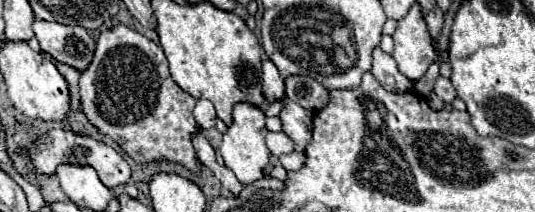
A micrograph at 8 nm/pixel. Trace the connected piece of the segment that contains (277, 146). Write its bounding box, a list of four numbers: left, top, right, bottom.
[265,130,293,156]

